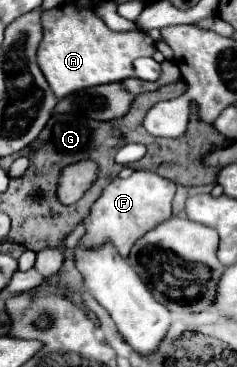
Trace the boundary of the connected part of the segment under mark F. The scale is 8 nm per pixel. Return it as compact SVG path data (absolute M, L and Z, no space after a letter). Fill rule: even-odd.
M136 170L130 178L114 178L100 194L100 198L92 204L92 210L86 218L86 232L80 238L80 246L84 248L96 248L106 242L110 242L124 260L128 260L128 254L138 238L142 238L148 230L156 228L156 224L166 222L172 218L172 198L176 194L176 184L170 180L154 174Z

